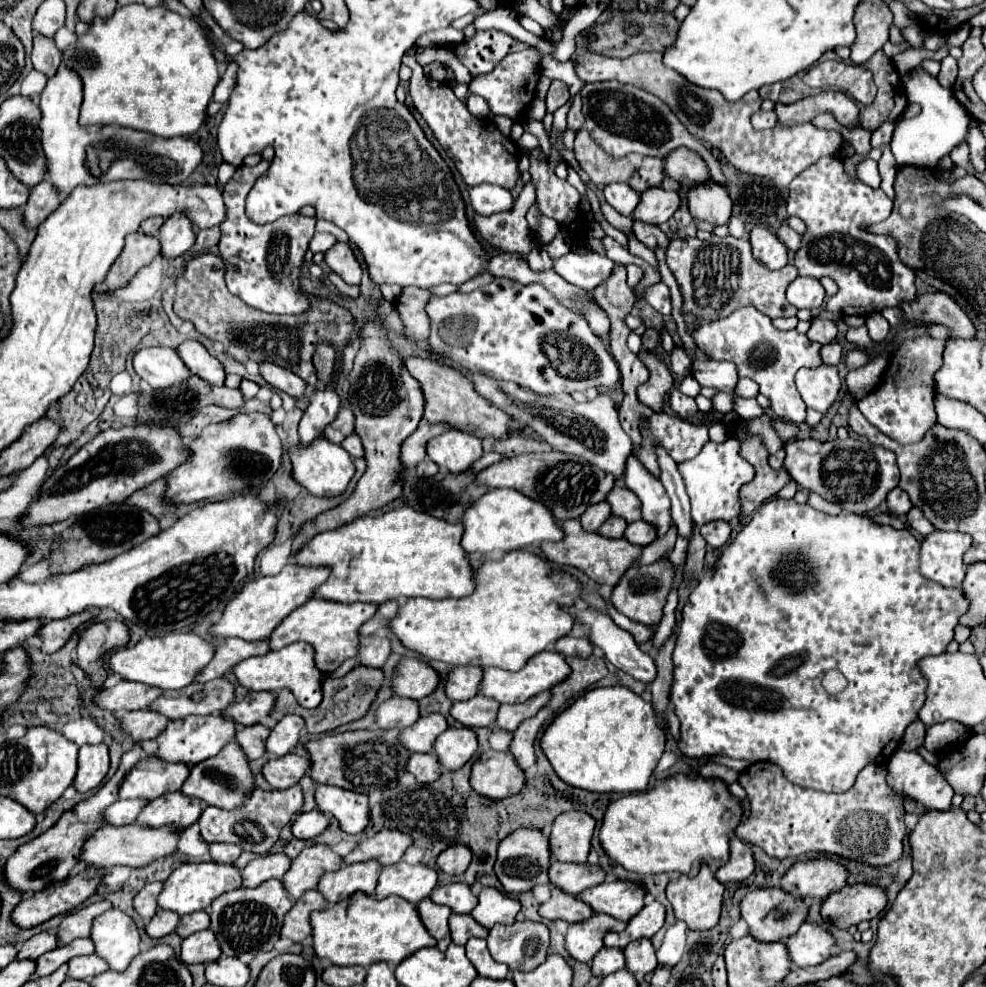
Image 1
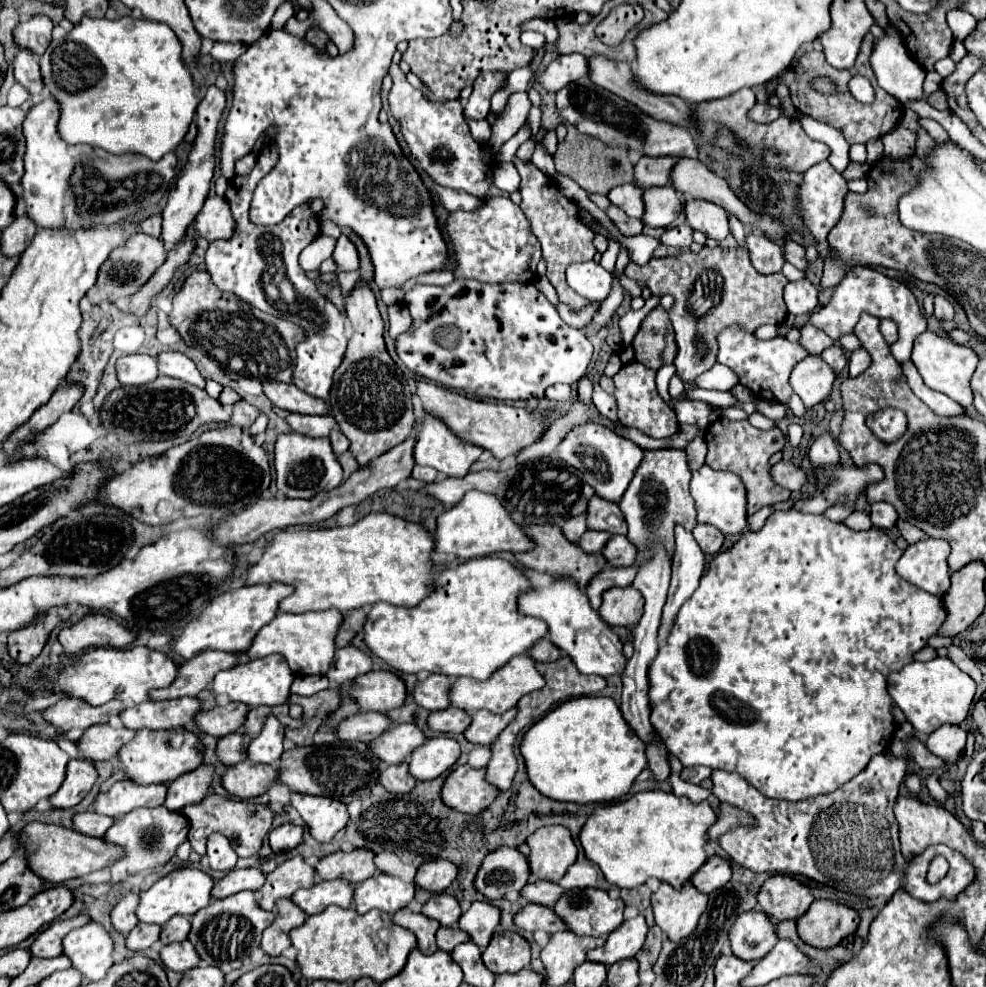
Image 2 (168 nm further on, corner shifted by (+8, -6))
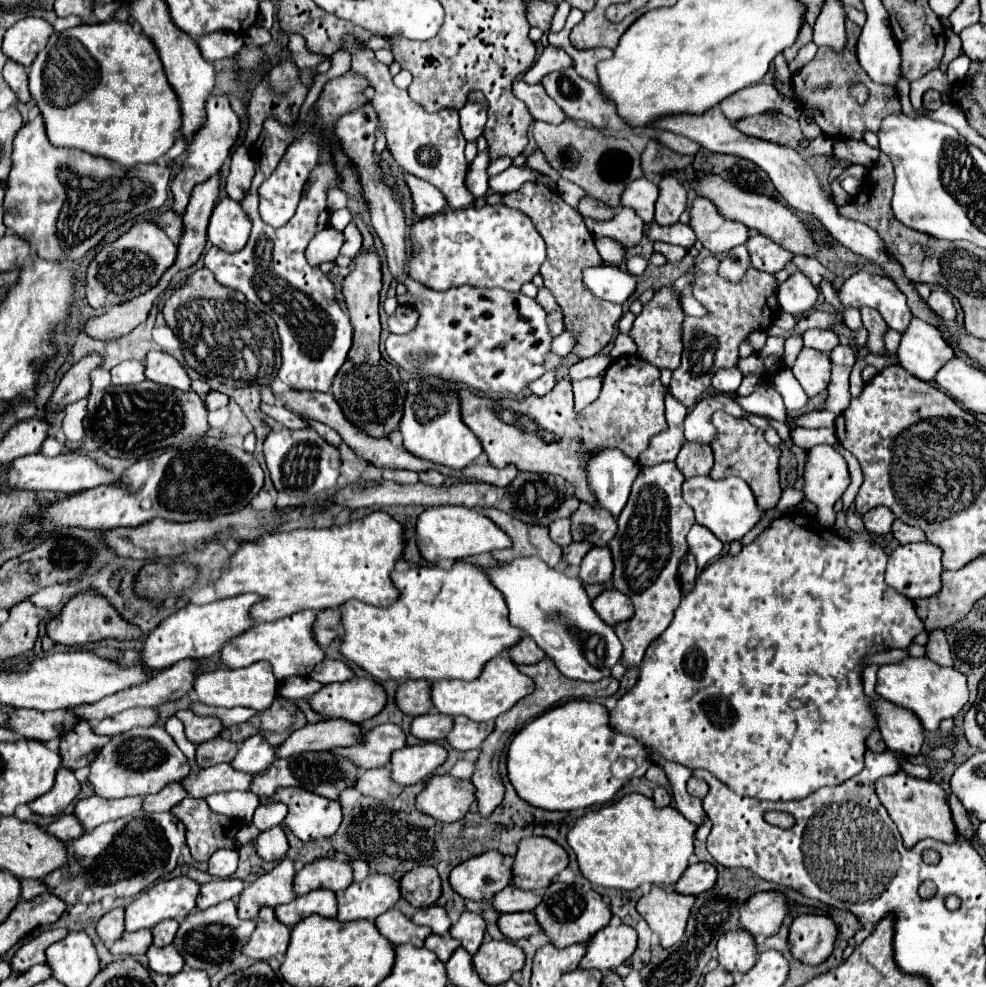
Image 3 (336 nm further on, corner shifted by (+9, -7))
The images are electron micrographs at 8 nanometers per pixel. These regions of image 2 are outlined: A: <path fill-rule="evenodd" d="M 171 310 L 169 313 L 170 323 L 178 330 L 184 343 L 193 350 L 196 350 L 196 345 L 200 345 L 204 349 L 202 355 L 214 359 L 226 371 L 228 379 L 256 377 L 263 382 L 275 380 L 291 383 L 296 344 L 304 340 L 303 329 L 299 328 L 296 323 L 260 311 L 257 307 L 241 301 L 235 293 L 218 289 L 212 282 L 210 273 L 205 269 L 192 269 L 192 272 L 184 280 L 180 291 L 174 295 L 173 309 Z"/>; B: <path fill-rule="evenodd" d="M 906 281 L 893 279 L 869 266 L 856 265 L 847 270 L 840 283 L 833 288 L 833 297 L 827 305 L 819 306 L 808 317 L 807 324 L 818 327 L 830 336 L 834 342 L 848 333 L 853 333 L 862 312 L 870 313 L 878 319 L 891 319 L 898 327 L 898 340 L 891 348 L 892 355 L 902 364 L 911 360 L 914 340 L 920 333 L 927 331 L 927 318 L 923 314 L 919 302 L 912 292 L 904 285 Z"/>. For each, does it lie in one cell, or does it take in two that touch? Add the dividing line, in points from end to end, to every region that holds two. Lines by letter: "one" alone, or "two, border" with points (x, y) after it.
A: one
B: one

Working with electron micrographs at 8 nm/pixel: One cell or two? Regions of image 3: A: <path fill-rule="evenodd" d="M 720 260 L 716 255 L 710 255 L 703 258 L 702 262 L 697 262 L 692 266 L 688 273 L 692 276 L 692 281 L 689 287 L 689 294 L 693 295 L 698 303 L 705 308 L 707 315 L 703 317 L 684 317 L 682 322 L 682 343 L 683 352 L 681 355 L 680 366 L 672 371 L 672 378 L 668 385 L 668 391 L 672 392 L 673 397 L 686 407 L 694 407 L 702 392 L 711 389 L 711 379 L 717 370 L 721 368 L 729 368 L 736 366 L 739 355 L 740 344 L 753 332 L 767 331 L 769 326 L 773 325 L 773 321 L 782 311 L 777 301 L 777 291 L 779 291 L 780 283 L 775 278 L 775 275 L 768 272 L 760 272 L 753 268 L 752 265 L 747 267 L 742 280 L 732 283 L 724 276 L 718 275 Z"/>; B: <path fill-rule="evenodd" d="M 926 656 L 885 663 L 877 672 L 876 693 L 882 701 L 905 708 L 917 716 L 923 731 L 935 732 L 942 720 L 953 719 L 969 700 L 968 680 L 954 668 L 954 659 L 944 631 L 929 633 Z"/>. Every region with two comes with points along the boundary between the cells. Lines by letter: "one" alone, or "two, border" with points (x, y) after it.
A: one
B: two, border (925, 656), (943, 666), (953, 667)

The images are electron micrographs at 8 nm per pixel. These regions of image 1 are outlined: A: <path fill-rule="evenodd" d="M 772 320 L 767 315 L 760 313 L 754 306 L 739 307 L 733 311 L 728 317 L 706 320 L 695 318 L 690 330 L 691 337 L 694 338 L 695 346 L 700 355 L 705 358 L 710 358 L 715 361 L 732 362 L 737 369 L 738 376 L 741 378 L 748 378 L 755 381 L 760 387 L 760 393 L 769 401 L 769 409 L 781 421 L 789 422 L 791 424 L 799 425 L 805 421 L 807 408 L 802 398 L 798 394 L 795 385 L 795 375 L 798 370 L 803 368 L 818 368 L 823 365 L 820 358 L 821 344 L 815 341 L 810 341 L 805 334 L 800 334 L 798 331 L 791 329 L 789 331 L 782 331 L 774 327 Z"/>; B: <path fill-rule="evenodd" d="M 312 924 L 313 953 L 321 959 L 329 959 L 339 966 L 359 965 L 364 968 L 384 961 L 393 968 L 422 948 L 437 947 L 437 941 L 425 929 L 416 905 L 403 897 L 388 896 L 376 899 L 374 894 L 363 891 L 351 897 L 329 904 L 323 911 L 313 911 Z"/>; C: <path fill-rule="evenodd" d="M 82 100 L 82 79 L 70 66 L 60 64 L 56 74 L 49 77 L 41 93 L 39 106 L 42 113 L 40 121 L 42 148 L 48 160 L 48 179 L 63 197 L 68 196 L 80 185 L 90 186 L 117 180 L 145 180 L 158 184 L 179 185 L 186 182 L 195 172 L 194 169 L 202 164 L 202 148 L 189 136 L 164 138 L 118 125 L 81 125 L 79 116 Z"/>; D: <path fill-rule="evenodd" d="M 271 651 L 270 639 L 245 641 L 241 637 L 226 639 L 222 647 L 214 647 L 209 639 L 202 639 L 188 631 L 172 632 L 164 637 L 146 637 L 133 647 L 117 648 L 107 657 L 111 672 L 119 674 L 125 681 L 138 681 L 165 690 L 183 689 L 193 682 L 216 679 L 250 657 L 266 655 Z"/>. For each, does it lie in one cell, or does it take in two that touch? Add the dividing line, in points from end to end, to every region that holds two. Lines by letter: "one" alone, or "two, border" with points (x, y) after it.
A: one
B: one
C: one
D: two, border (216, 649), (212, 658), (195, 678), (195, 681)

